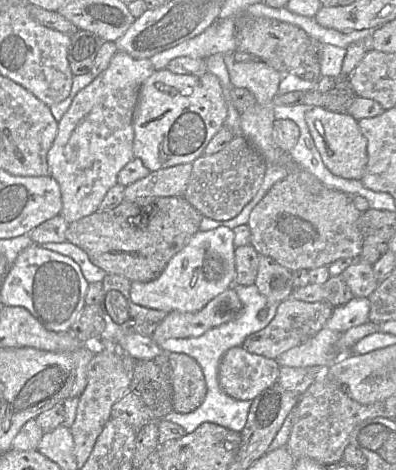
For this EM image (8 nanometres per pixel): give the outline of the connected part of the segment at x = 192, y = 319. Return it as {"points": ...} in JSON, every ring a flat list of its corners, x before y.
{"points":[[229,288,196,312,172,311,151,335,160,345,171,338,199,337,208,330,234,320,240,315,242,303,234,288]]}

